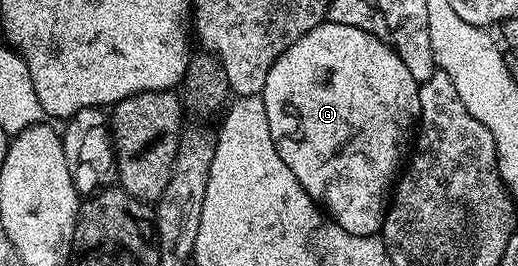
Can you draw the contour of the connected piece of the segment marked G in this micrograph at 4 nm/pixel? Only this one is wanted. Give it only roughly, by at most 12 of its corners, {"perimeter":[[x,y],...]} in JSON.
{"perimeter":[[326,21],[261,94],[277,153],[345,233],[379,235],[419,85]]}

